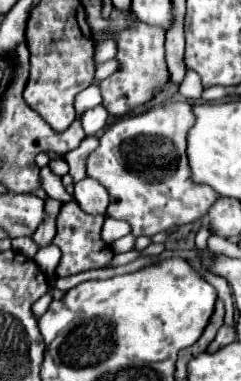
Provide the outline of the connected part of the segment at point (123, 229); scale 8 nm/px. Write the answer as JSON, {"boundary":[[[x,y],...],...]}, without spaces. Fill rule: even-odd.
{"boundary":[[[106,217],[104,227],[102,227],[102,235],[104,235],[104,241],[106,241],[106,243],[114,243],[116,239],[128,235],[130,231],[132,231],[132,229],[130,229],[128,223],[116,221],[116,219],[112,219],[112,217]]]}

